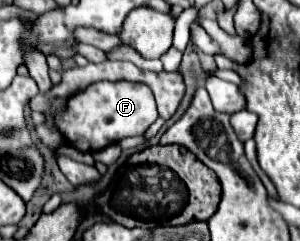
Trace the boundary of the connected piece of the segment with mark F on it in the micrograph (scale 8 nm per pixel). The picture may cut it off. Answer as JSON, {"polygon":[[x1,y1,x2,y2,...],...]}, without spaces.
{"polygon":[[101,80,71,96,63,110,55,116,55,126,67,142,81,152,97,152,109,144,117,144,127,136,141,136,157,120,153,92,147,84,127,80]]}

